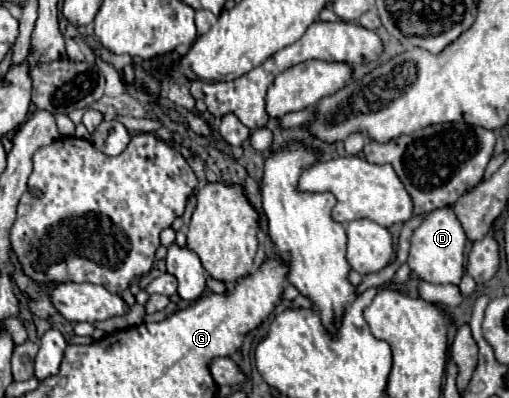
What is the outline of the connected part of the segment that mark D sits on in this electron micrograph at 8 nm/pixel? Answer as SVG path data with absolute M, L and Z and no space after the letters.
M440 208L426 216L426 220L414 230L412 246L408 254L408 266L416 272L424 282L430 284L460 284L464 274L464 242L466 234L460 226L452 208Z

